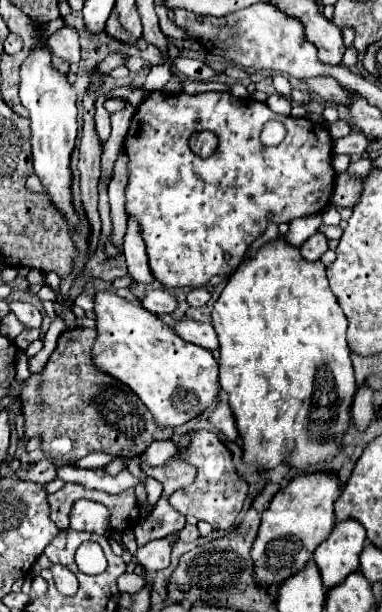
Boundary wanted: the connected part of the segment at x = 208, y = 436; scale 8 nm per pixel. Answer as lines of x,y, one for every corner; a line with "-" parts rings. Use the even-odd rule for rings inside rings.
198,430
198,432
192,432
192,446
186,450
184,456
192,466
198,468
198,476
196,476
194,484
190,484
184,490
177,490
169,498
171,506
184,516
190,514
196,520
208,522
214,530
232,528
232,524
248,496
248,482
234,468
232,452
214,432

